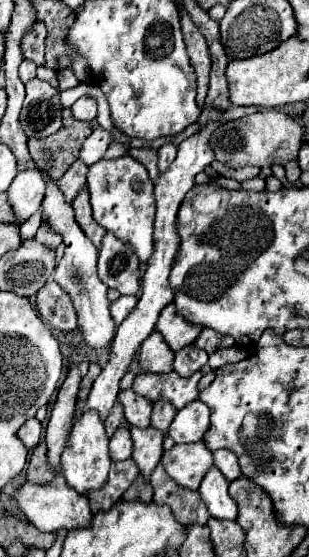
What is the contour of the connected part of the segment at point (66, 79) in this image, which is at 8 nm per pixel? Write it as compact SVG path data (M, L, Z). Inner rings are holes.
M67 68L59 72L59 90L67 90L67 88L75 88L79 84L79 80L75 78L75 74Z

